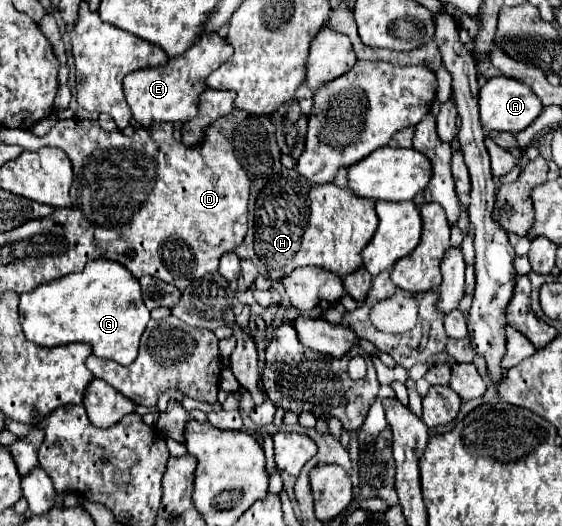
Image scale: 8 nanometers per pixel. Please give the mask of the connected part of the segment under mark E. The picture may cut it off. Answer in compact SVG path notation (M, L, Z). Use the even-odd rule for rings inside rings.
M205 33L183 55L179 55L179 59L171 59L165 67L133 71L131 75L127 75L127 79L123 81L123 89L137 123L149 131L155 121L191 121L197 115L197 103L201 91L205 89L207 75L213 73L219 65L223 65L231 55L231 45L227 45L221 35Z

